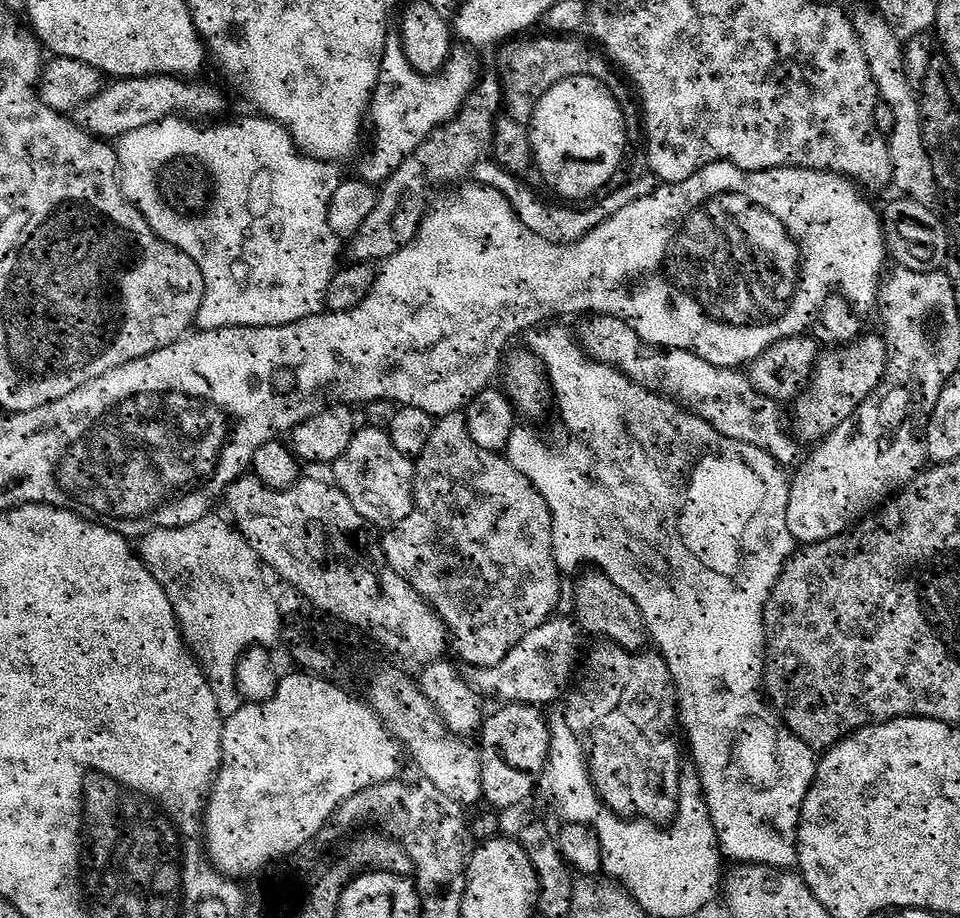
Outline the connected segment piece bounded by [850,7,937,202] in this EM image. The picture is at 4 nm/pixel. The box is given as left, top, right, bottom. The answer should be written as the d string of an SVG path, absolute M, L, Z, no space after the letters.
M871 7L860 8L855 13L851 13L850 19L852 28L856 31L856 36L862 46L862 54L866 54L866 62L870 66L870 74L876 83L876 90L881 101L888 103L888 112L892 115L892 133L887 133L888 153L892 162L892 183L893 189L897 188L897 193L905 197L932 202L937 199L936 183L934 182L933 170L930 166L930 158L926 154L926 148L922 142L920 133L920 102L917 89L913 81L909 80L904 73L904 50L901 37L897 36L895 31L884 21L884 15L881 12L873 10Z

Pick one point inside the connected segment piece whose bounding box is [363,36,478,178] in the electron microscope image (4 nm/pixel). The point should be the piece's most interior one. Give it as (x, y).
(406, 107)

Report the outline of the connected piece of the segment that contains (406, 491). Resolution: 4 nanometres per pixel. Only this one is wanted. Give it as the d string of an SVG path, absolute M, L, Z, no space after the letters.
M369 426L357 427L352 436L348 439L346 450L338 454L338 458L331 461L331 479L346 498L350 498L350 506L358 510L358 514L369 525L377 524L380 530L391 529L392 525L402 522L406 514L410 514L412 509L412 470L413 461L409 457L403 456L398 450L394 450L394 442L390 442L387 431L383 428L373 428Z

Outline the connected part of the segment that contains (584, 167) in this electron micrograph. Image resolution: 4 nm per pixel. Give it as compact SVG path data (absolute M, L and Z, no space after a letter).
M565 76L542 94L533 108L530 121L532 159L535 171L540 171L541 178L558 195L576 200L591 192L599 193L616 168L621 167L620 159L624 156L624 116L619 107L621 105L615 95L589 76Z

